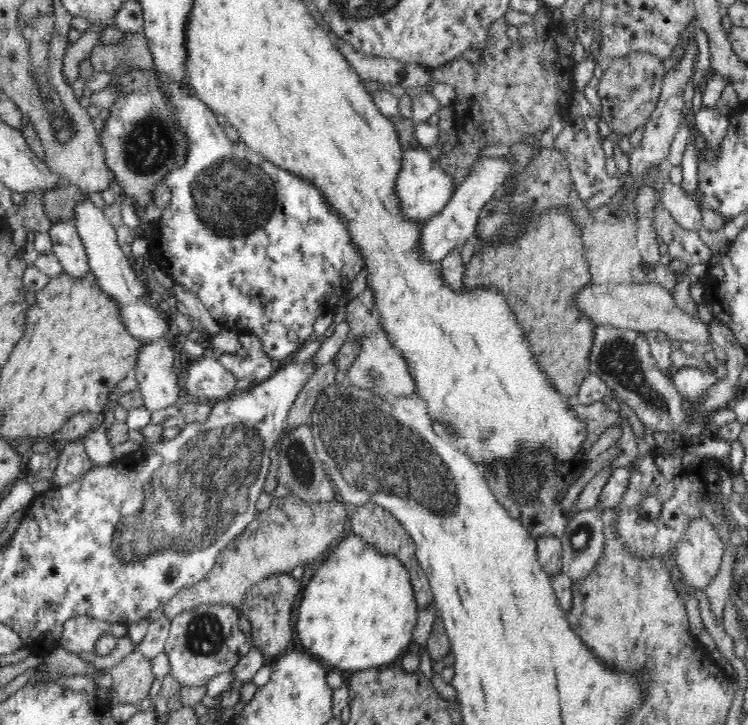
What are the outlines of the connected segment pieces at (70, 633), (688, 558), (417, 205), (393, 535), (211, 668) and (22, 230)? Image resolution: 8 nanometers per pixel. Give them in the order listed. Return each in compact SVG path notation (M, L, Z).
M76 615L64 624L59 644L76 654L93 652L98 638L110 634L116 638L126 636L126 625L104 622L89 615Z
M706 517L692 519L675 546L675 563L694 590L703 588L716 576L725 551L718 531Z
M416 148L403 152L402 168L396 178L394 193L400 199L400 211L406 219L424 223L436 216L450 202L455 189L452 177L440 167L438 160L432 158L427 148Z
M366 503L362 506L357 506L354 510L350 510L348 528L350 532L360 535L374 549L378 549L380 553L394 555L404 563L404 567L406 567L411 578L418 610L427 607L430 603L434 605L428 577L426 577L426 573L424 573L424 569L420 566L415 555L414 541L410 533L396 520L392 513L380 507L378 503Z
M210 603L184 610L171 620L164 652L171 666L170 674L180 685L205 686L222 673L231 673L240 659L253 647L250 633L240 630L240 611L231 604Z
M38 191L26 193L24 203L16 206L14 212L7 213L6 220L12 230L13 242L21 248L26 245L26 236L30 230L48 233L51 227Z

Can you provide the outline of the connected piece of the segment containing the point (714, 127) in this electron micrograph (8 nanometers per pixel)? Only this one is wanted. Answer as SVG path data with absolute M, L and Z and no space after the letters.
M702 105L695 114L695 123L697 129L702 133L702 137L707 143L707 156L710 159L716 157L716 152L720 148L721 140L725 137L729 117L720 113L720 109L707 108Z

